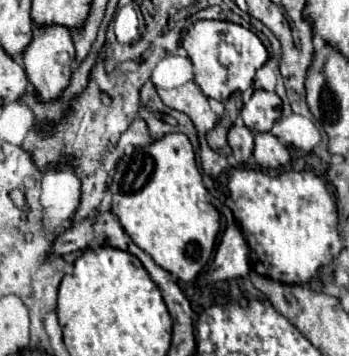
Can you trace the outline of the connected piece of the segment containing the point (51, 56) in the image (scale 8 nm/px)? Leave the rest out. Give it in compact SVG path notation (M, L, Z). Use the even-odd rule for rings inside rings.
M35 27L33 41L23 53L23 67L27 71L29 83L35 87L35 93L41 101L55 101L63 95L71 79L71 61L75 59L75 49L71 41L71 33L65 27Z

